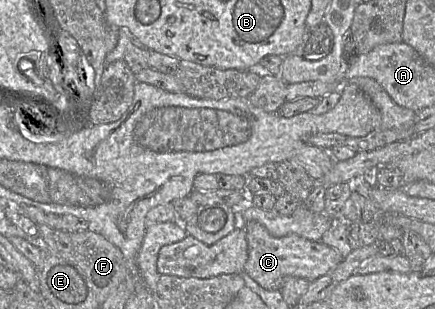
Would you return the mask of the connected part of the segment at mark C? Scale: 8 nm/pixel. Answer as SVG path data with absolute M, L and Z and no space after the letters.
M254 221L243 222L240 225L245 230L248 244L248 258L244 265L244 273L264 289L280 290L285 276L299 277L312 282L334 270L343 260L336 249L321 241L312 241L297 234L274 237L264 226Z

